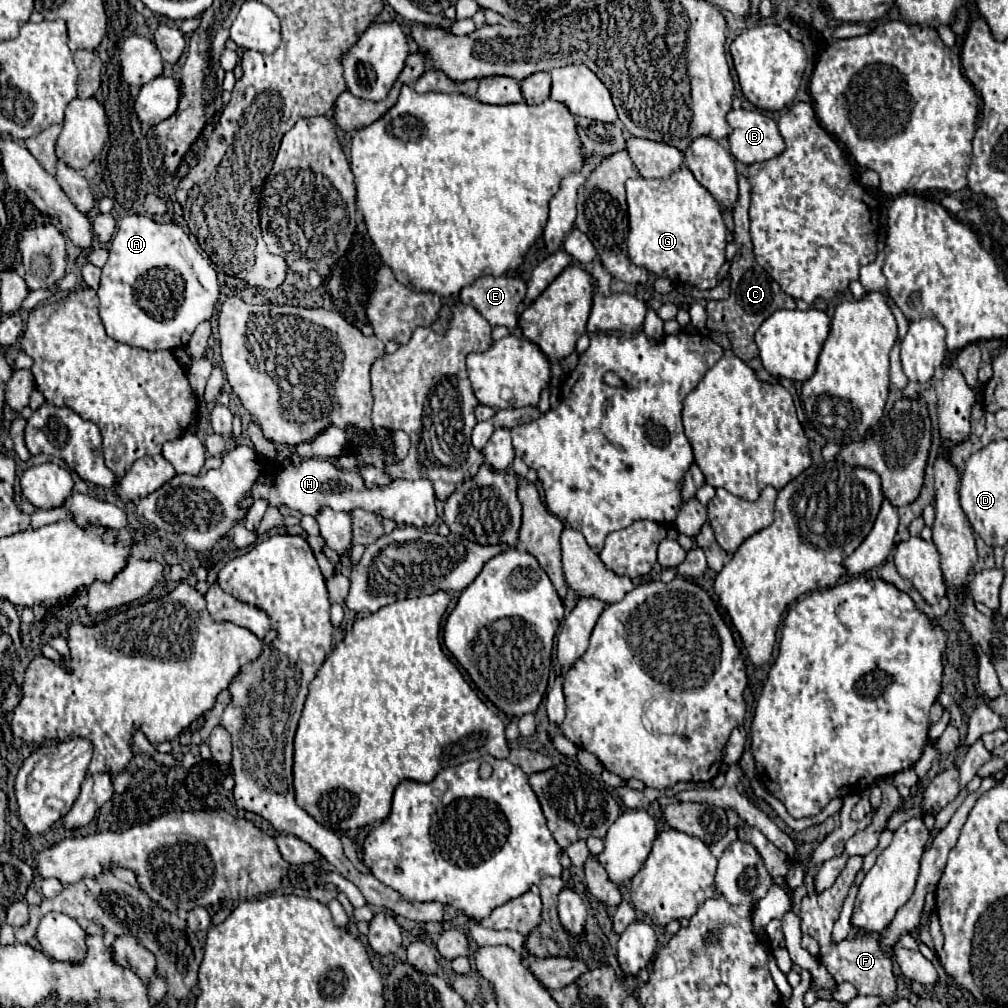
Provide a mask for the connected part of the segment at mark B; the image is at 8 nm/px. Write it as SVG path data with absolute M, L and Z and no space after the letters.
M730 110L726 116L732 134L730 152L738 162L754 164L776 158L784 150L784 140L772 118L752 110Z

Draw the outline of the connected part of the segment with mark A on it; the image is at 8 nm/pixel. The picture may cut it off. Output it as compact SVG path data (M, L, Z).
M132 214L118 220L110 258L102 268L98 298L102 324L112 340L150 352L184 348L196 326L214 312L216 270L196 252L178 224L158 224Z

